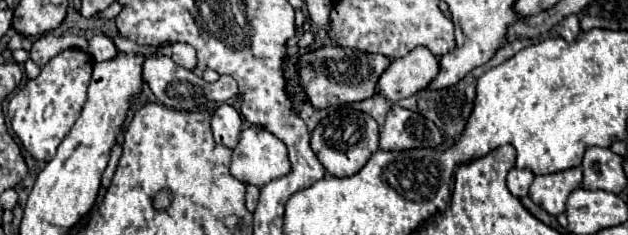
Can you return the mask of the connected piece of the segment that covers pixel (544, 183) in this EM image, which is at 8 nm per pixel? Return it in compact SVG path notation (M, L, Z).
M569 168L549 176L537 176L529 188L529 196L551 216L565 212L567 196L581 186L581 168Z

